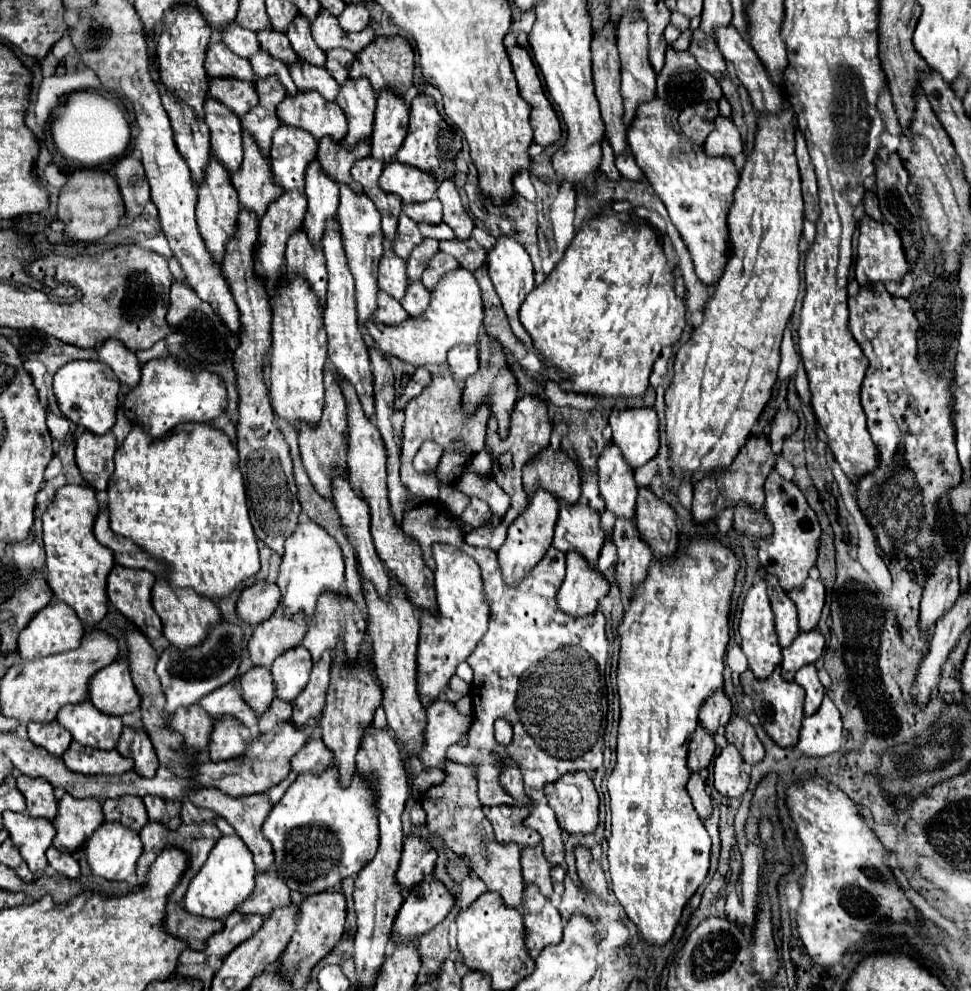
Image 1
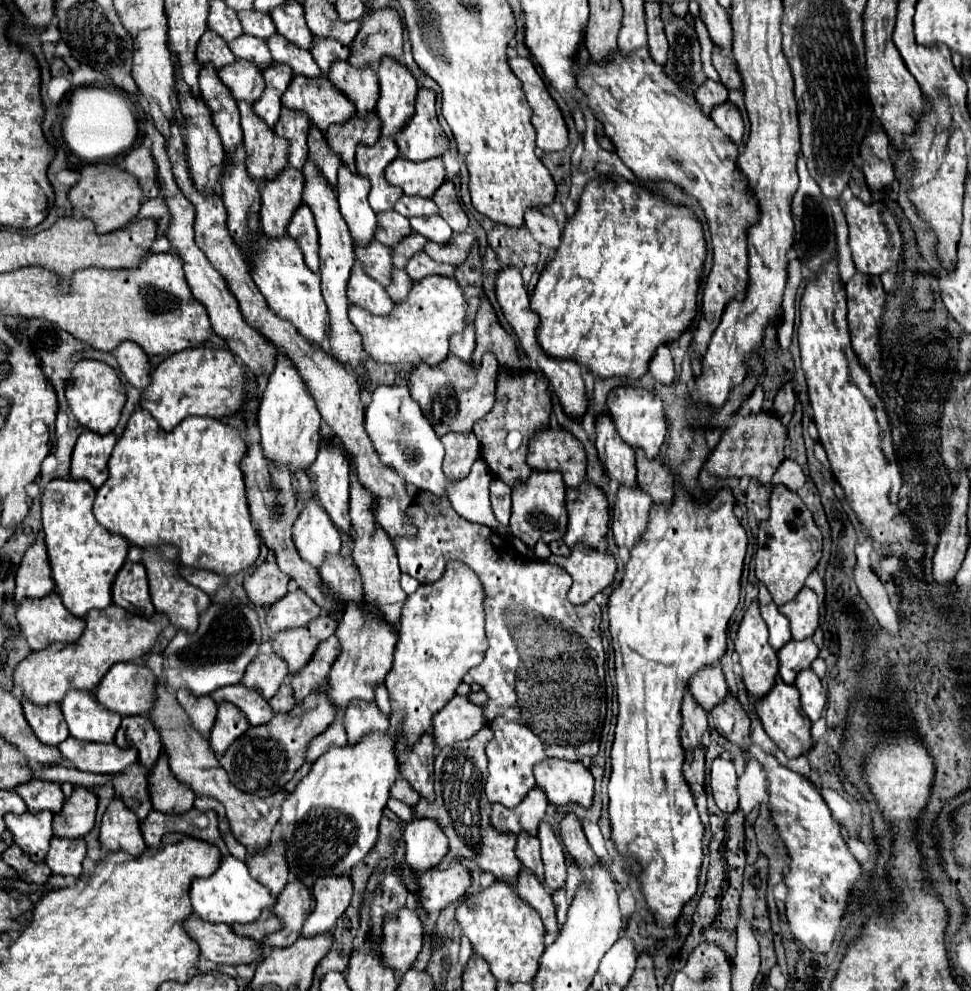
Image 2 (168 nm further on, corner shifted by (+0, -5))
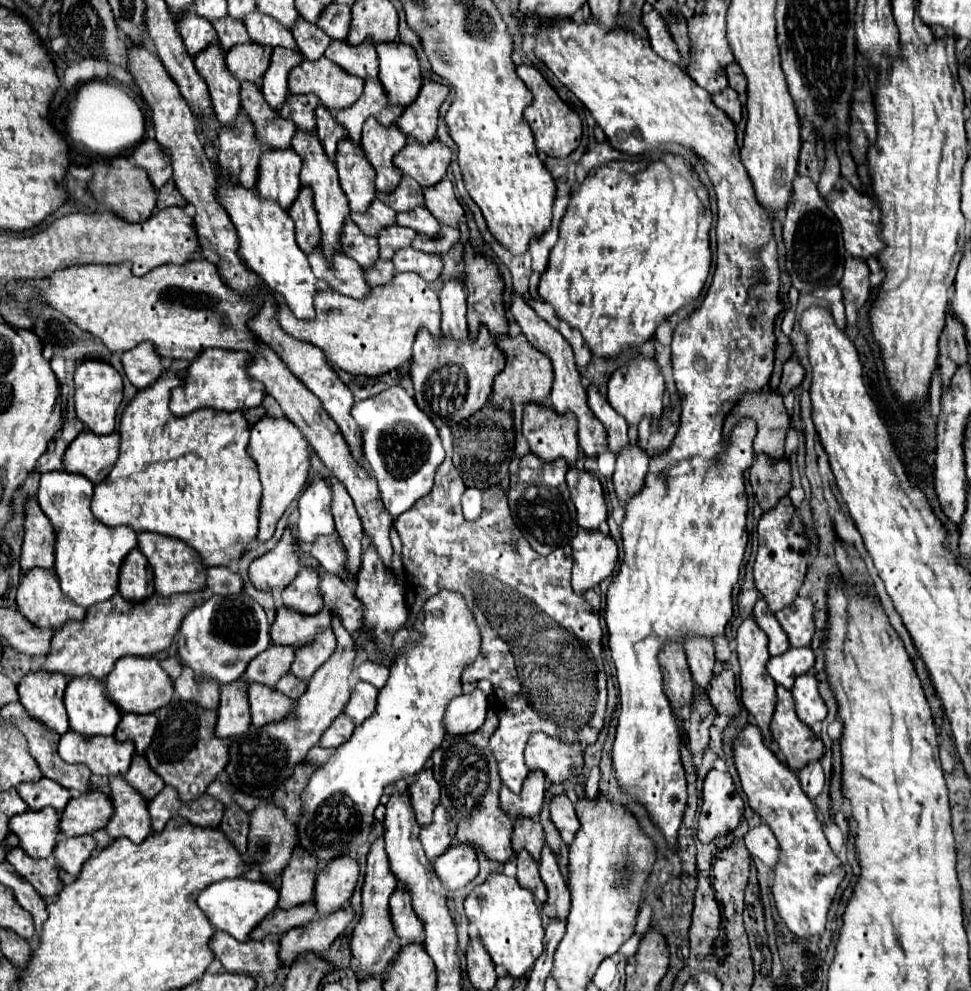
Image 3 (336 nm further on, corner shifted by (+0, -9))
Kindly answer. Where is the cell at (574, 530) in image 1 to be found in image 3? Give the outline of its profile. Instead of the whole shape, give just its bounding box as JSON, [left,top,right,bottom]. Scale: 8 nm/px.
[567,469,607,531]

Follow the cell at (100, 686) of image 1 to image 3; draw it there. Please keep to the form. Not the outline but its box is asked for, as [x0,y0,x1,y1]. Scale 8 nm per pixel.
[105,657,173,713]

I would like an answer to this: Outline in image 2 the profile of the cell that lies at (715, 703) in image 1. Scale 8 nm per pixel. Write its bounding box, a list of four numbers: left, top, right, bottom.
[689,663,729,711]

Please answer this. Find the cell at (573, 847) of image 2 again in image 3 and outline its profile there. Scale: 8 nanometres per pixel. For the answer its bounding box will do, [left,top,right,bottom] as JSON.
[551,795,579,839]

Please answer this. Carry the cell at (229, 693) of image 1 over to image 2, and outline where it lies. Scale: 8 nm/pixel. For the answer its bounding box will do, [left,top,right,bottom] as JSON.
[211,685,275,725]

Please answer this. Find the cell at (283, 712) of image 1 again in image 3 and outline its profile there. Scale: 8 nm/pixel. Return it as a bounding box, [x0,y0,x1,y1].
[275,673,307,701]

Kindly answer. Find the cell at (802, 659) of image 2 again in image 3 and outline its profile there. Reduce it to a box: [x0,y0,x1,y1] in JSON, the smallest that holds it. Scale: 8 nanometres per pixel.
[767,647,815,689]

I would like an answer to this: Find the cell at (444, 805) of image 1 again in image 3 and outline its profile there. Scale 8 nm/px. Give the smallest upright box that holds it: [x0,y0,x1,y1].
[433,709,513,865]

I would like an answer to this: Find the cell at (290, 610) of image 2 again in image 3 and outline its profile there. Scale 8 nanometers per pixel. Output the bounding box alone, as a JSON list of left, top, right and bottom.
[281,569,323,615]

